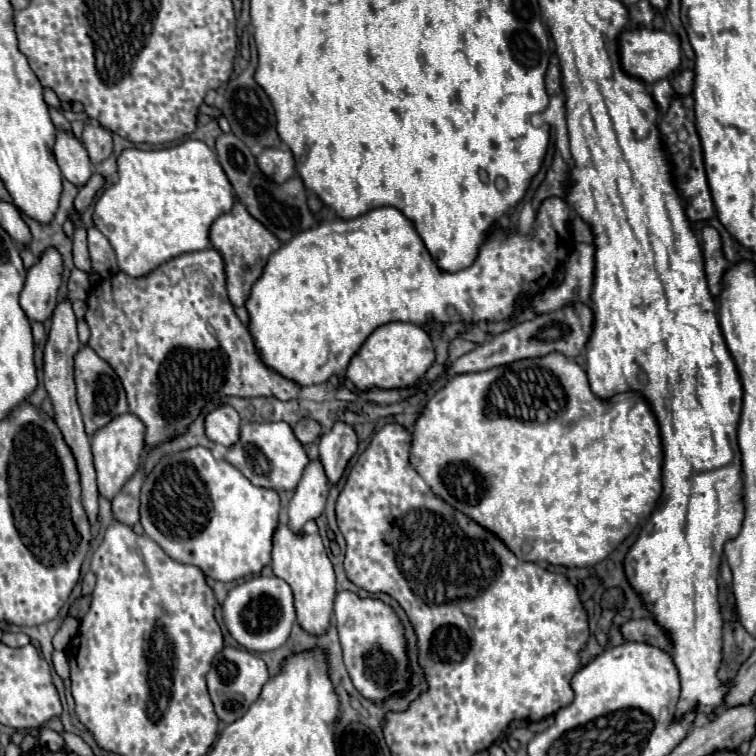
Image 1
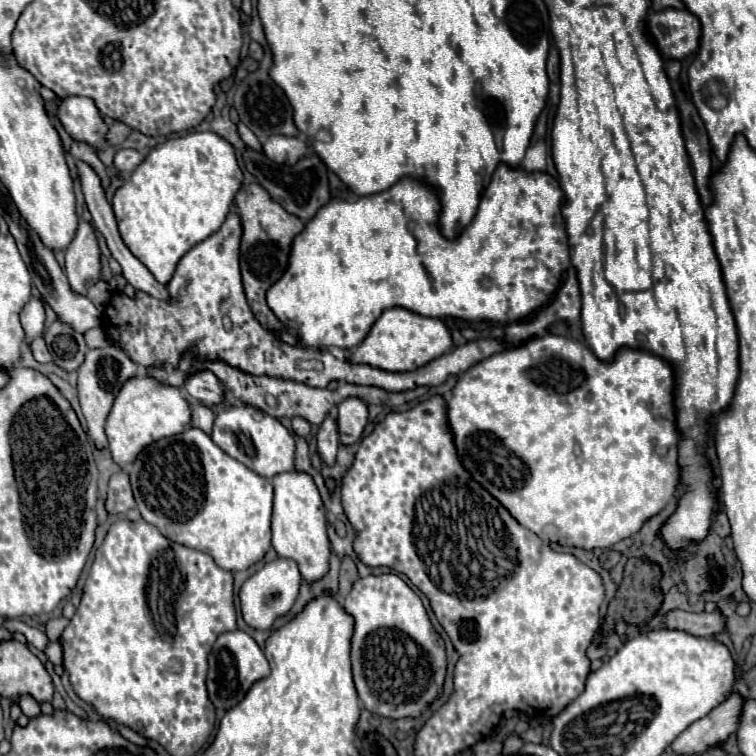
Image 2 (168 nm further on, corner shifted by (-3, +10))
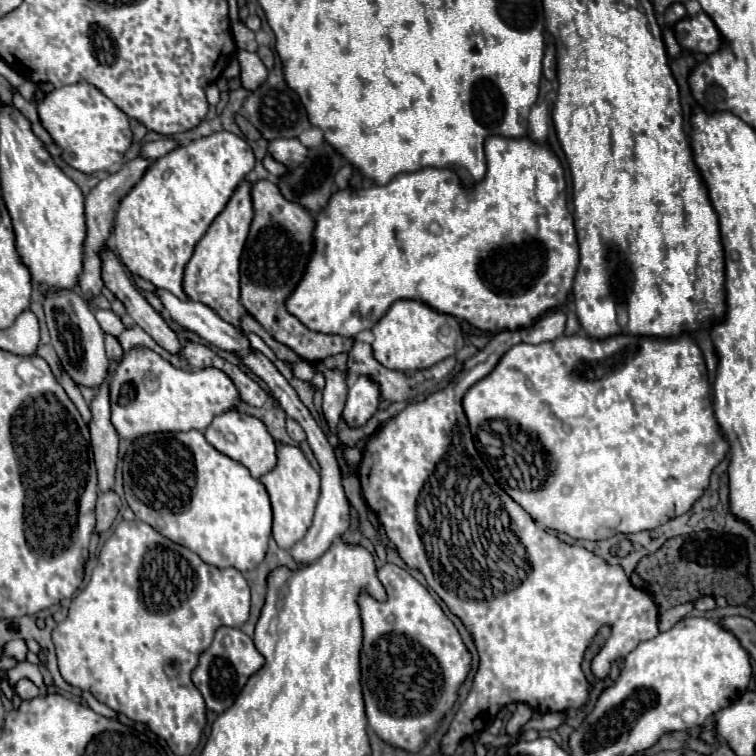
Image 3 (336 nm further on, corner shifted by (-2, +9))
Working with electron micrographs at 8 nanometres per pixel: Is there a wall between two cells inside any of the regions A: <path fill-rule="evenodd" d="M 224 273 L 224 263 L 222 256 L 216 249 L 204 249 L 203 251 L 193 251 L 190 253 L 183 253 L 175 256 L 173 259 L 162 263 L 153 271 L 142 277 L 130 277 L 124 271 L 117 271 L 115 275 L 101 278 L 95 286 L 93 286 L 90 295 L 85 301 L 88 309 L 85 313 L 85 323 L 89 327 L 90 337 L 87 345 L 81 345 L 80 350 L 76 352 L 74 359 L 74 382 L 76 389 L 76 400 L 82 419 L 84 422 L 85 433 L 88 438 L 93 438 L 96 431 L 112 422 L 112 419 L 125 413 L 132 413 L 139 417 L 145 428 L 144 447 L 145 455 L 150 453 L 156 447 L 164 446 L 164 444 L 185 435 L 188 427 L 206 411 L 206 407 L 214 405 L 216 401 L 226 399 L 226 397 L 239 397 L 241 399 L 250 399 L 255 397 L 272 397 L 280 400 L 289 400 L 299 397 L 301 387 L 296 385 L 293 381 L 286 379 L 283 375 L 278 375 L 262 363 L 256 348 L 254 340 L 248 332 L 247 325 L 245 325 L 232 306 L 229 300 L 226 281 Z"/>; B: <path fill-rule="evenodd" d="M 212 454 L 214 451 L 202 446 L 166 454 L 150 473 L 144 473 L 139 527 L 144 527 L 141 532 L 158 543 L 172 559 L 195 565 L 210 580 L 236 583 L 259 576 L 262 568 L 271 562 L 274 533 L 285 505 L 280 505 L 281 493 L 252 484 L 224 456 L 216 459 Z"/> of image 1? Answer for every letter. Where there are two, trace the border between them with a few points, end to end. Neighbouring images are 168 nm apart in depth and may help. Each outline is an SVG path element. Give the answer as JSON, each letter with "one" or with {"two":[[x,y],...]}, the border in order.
{"A":{"two":[[87,343],[119,378],[125,392],[127,409],[129,411]]},"B":"one"}

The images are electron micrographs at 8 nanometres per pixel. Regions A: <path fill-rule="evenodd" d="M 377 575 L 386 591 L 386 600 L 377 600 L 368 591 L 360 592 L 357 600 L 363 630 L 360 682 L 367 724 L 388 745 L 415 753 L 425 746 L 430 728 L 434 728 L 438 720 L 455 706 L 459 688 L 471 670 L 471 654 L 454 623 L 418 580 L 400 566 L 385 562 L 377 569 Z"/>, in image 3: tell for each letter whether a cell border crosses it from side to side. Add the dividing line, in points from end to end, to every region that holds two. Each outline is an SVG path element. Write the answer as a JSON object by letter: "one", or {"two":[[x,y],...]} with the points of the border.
{"A":"one"}

